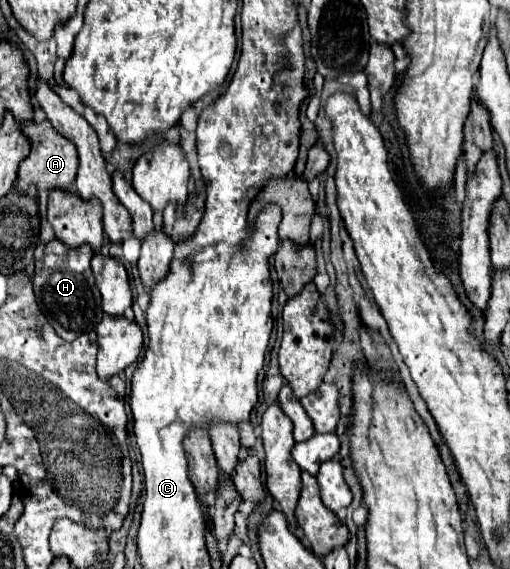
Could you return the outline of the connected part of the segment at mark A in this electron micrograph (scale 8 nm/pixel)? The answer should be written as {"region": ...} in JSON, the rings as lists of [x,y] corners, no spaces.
{"region":[[[44,121],[44,123],[32,123],[22,127],[26,139],[30,141],[30,155],[24,159],[24,163],[18,169],[18,193],[26,193],[30,185],[36,185],[36,191],[52,191],[52,189],[62,189],[62,191],[72,191],[74,177],[78,173],[78,153],[72,141],[62,137],[60,133],[54,131],[54,127]]]}

